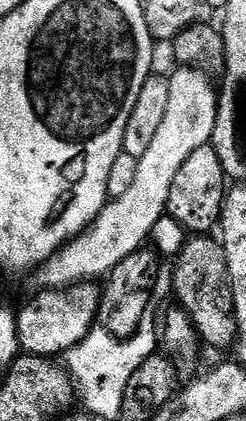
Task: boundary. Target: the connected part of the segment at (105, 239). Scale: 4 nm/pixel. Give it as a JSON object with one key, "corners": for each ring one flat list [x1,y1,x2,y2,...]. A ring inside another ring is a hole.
{"corners":[[179,68,176,71,176,74,170,75,169,109,165,112,165,120,157,131,157,137,145,151,145,156,138,159,133,184,119,198,108,201,89,229,62,246,49,261,34,271,36,287,66,290,81,282,106,279,111,270,125,260,125,256,144,249,154,225,165,217,169,188,173,188,173,180,181,164,185,164,185,160,189,160,197,148,210,143,219,111,216,87,211,87,207,79,210,77,204,71,198,68]]}

